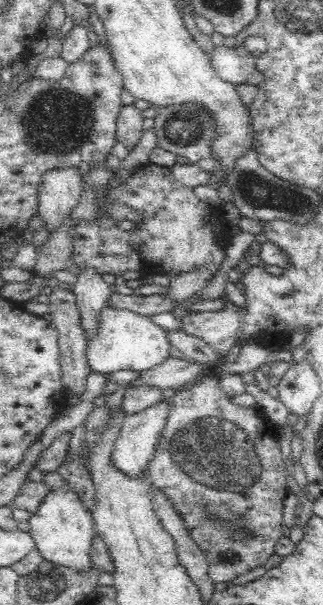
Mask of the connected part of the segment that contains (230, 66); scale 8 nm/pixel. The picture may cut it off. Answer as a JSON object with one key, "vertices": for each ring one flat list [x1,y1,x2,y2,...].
{"vertices":[[224,45,214,46,210,59,218,77,235,86,246,82,248,74,254,71,252,64,247,63,234,48]]}

